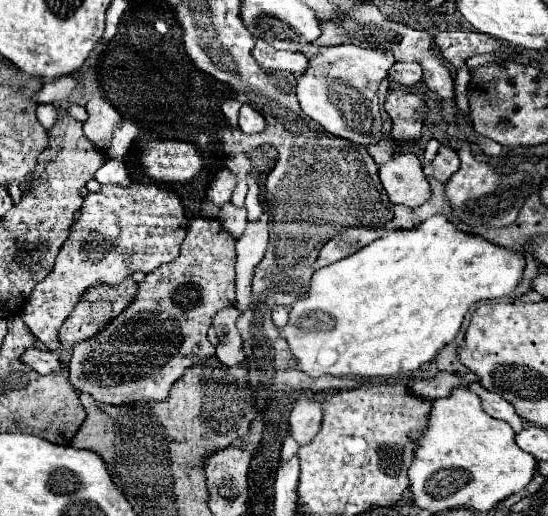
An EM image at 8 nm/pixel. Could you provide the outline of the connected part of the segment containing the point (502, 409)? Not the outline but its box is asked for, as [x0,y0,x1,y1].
[468,382,524,432]

